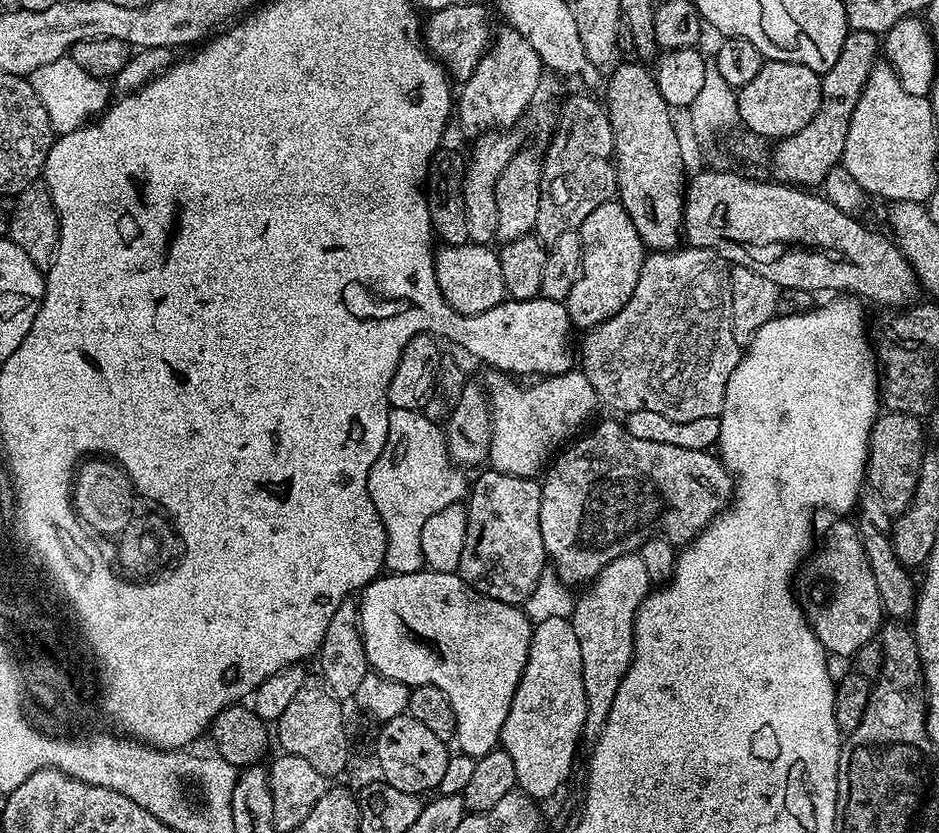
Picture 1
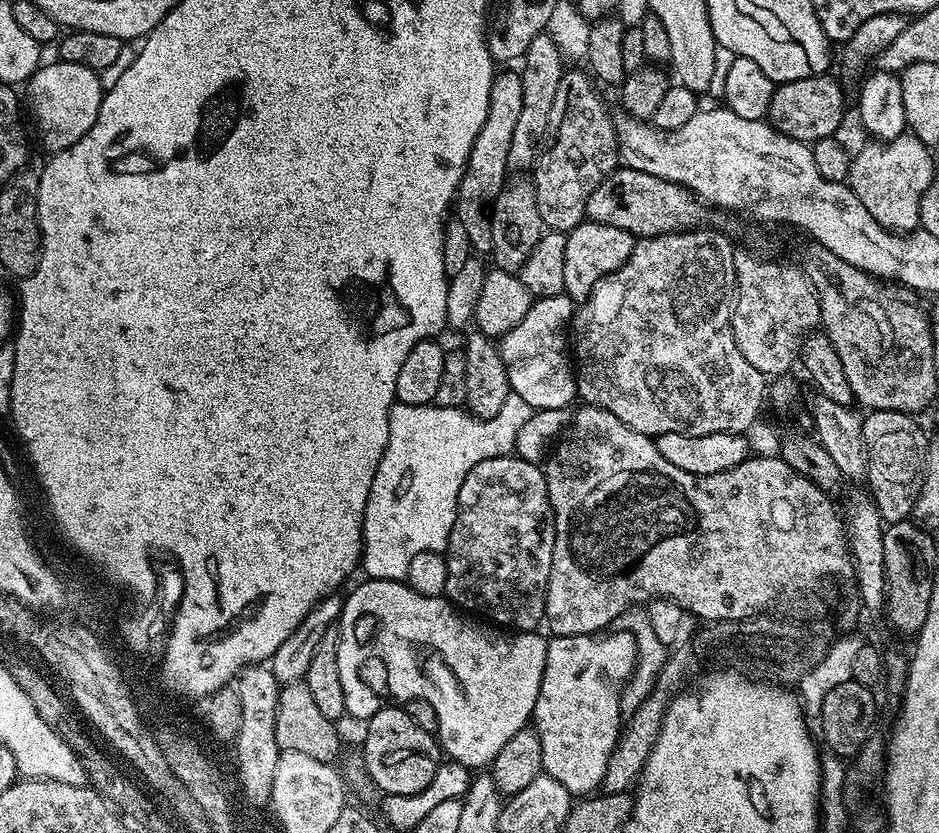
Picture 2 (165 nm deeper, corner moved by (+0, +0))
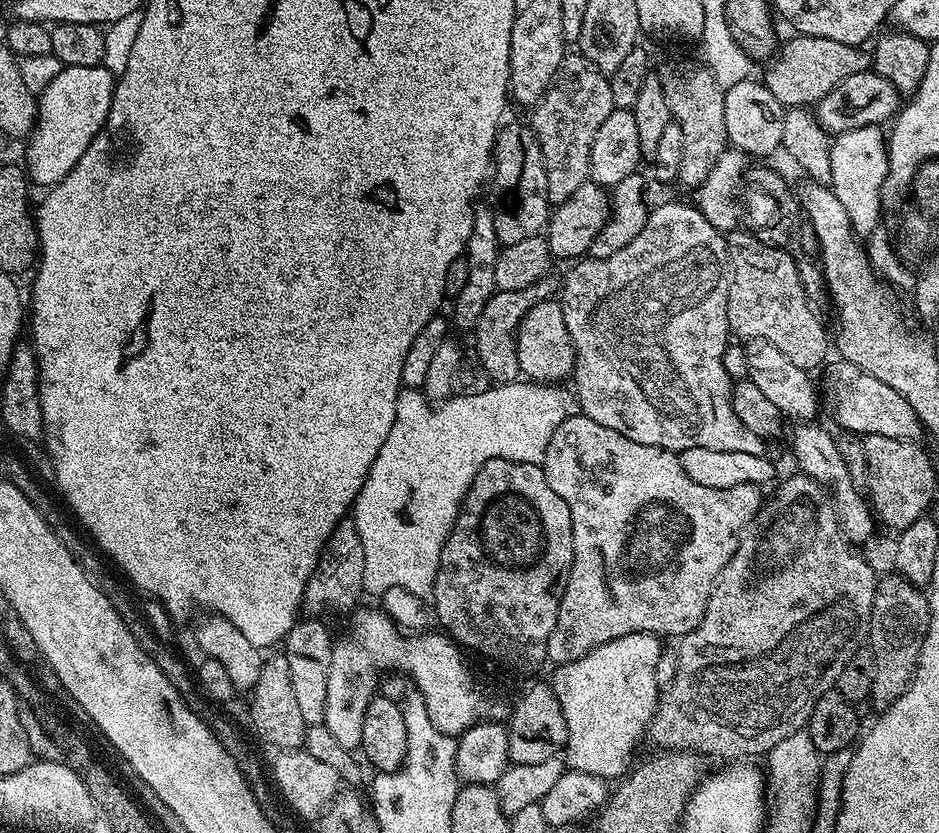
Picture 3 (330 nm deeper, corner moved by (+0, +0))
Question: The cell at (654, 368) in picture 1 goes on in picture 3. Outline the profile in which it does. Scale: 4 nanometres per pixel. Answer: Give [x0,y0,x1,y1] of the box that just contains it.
[558,204,766,456]

